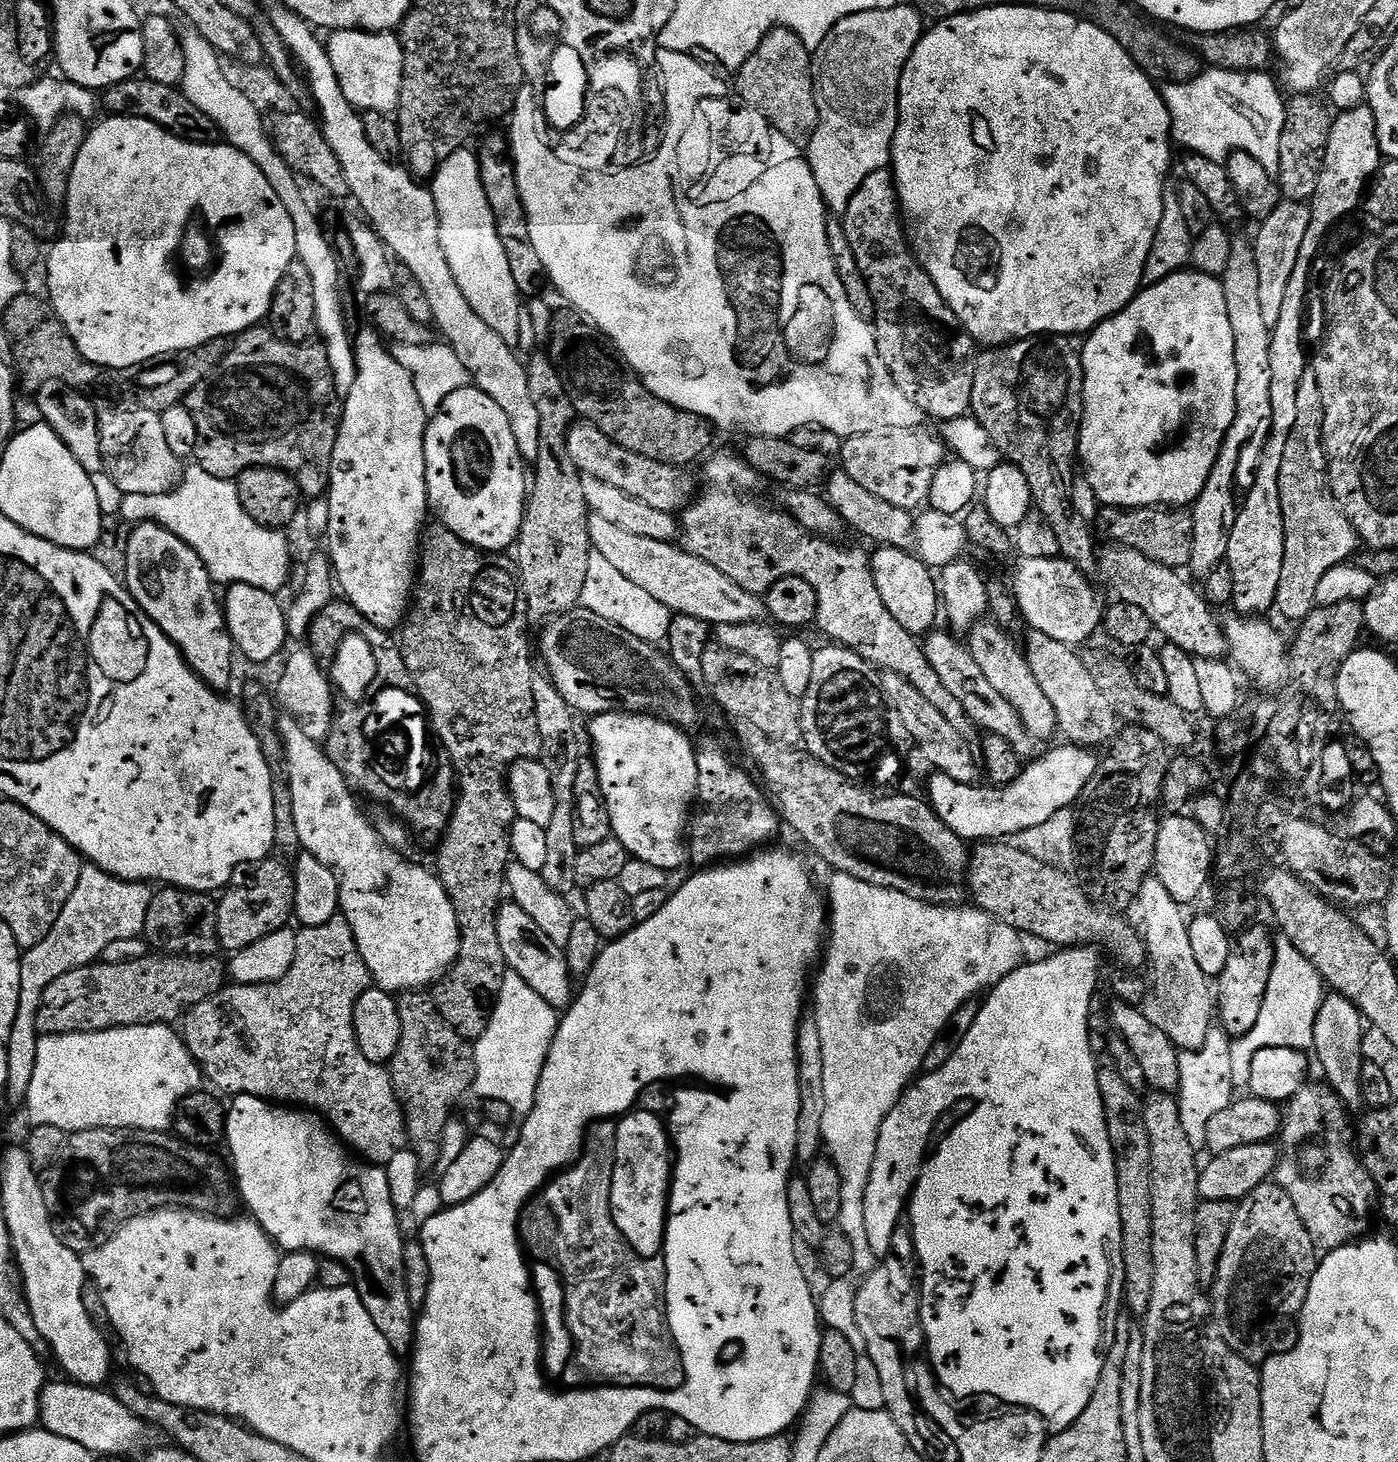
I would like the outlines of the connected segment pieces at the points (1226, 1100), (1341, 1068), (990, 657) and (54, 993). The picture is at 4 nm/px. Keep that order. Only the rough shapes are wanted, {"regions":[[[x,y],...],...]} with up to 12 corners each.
{"regions":[[[1214,1030],[1180,1053],[1180,1113],[1197,1154],[1234,1099],[1233,1041]],[[1325,995],[1314,1053],[1344,1107],[1362,1104],[1364,1015]],[[995,622],[967,633],[987,681],[1037,742],[1056,711],[1017,641]],[[210,956],[97,962],[46,986],[46,1036],[171,1025],[225,987]]]}

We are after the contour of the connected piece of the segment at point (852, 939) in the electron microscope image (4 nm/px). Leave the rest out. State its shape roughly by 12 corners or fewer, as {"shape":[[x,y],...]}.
{"shape":[[836,872],[814,1009],[853,1273],[882,1122],[1025,959],[975,906]]}

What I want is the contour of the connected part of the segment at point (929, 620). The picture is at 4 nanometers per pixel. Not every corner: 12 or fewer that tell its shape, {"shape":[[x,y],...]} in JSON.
{"shape":[[880,546],[870,567],[898,626],[920,638],[942,616],[919,555]]}

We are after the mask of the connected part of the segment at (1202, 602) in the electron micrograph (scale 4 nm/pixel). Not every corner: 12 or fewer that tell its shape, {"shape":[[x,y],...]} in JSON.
{"shape":[[1136,548],[1098,564],[1123,603],[1193,658],[1229,651],[1201,589]]}

